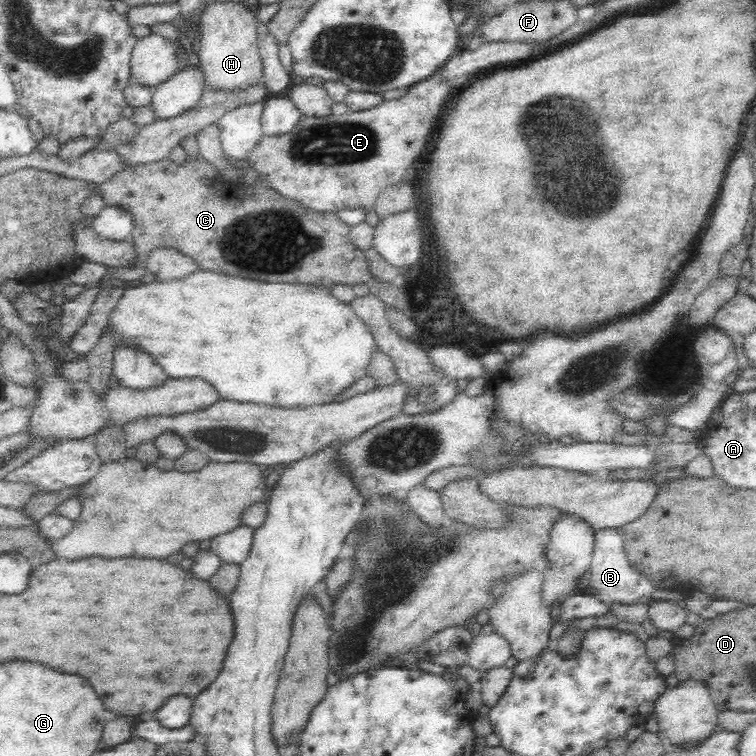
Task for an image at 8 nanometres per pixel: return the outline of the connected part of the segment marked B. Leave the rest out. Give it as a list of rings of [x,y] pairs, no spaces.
[[[603,528],[595,531],[595,544],[593,548],[592,560],[590,564],[590,578],[588,578],[588,587],[590,595],[596,600],[610,606],[612,604],[634,604],[638,603],[640,598],[649,598],[651,601],[665,600],[672,604],[686,609],[686,594],[678,590],[669,590],[669,588],[659,588],[650,580],[642,577],[630,565],[626,554],[623,552],[621,532],[618,528]]]

